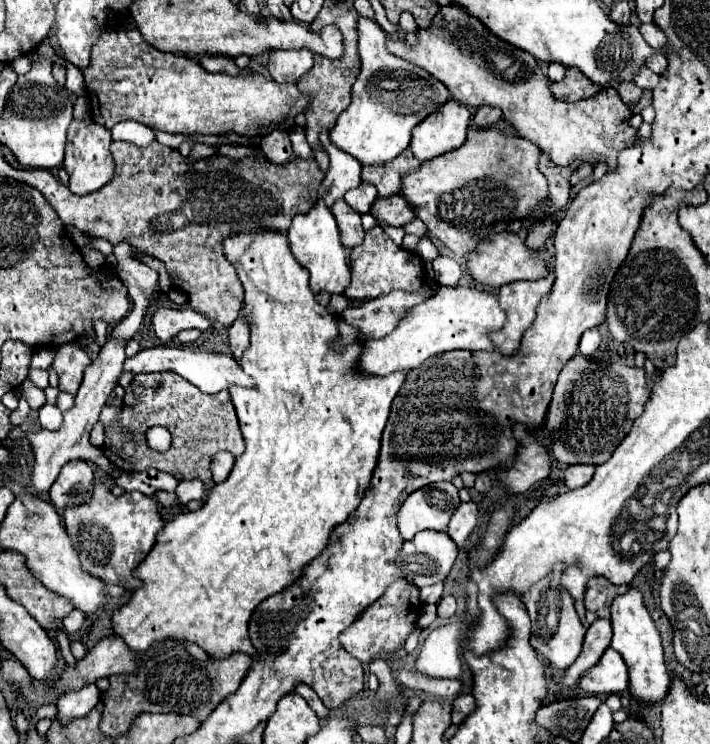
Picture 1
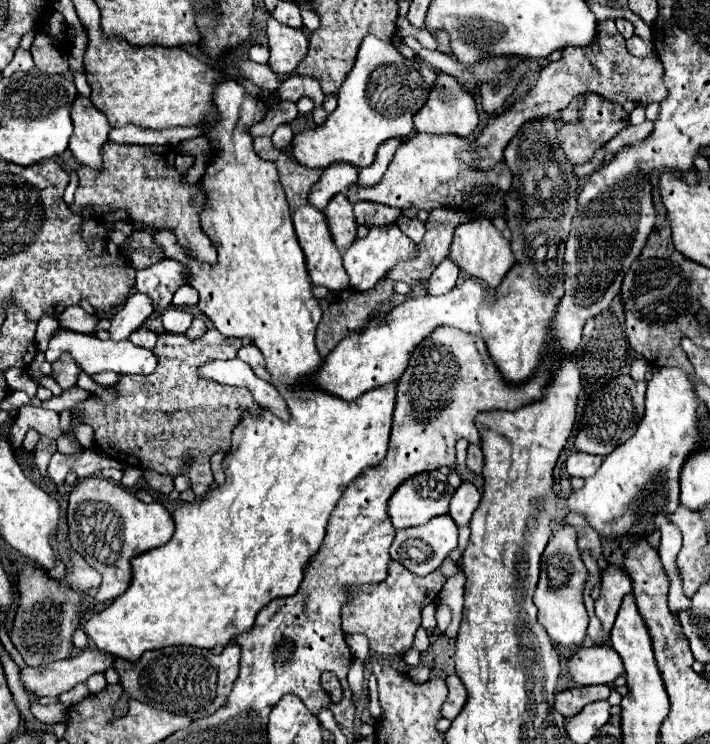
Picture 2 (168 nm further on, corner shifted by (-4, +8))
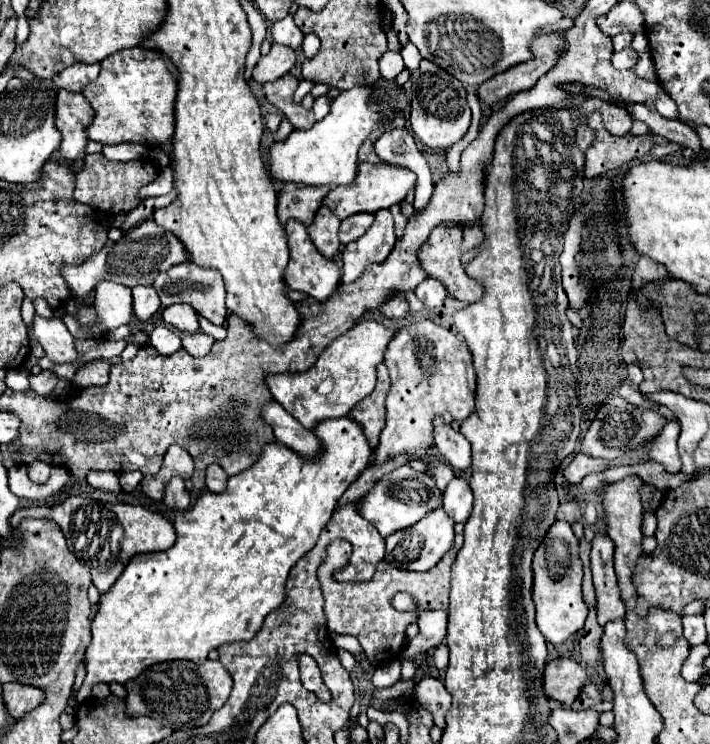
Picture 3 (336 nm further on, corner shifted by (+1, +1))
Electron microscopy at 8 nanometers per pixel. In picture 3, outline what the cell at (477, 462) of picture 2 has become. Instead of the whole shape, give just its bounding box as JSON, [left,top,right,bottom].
[435,417,471,471]

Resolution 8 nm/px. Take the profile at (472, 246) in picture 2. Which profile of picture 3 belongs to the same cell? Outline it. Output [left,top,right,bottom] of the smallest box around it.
[419,223,483,303]

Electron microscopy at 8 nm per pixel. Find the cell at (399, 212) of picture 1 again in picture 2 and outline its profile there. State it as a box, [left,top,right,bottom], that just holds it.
[354,202,400,228]

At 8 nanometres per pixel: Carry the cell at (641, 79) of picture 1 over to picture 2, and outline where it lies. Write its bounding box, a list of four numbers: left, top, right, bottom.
[626,36,654,56]

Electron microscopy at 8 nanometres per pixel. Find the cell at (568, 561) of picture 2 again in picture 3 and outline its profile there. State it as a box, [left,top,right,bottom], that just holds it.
[533,521,587,645]

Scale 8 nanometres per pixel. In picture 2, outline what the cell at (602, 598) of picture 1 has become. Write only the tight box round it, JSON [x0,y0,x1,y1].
[566,514,602,558]

